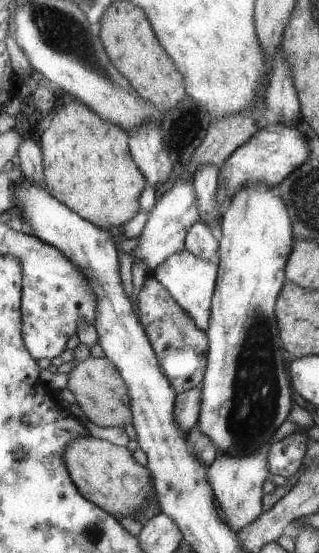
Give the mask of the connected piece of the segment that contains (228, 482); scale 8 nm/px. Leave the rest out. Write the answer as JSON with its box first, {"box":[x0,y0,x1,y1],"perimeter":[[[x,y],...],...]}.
{"box":[209,419,299,532],"perimeter":[[[288,419],[286,423],[275,431],[269,444],[257,449],[256,452],[234,455],[220,452],[209,465],[209,482],[213,486],[213,492],[216,494],[216,503],[224,510],[226,525],[230,526],[233,531],[236,532],[240,528],[245,528],[245,525],[252,523],[264,512],[262,510],[262,496],[264,494],[262,487],[265,481],[268,480],[267,457],[271,445],[299,428],[298,425],[294,425],[291,419]]]}

